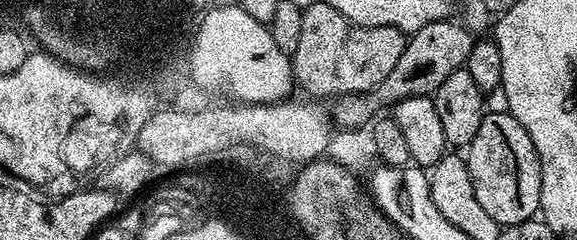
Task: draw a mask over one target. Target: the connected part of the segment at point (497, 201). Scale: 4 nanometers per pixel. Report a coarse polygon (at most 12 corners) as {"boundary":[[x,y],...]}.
{"boundary":[[508,110],[467,148],[475,197],[497,223],[540,212],[541,162]]}

